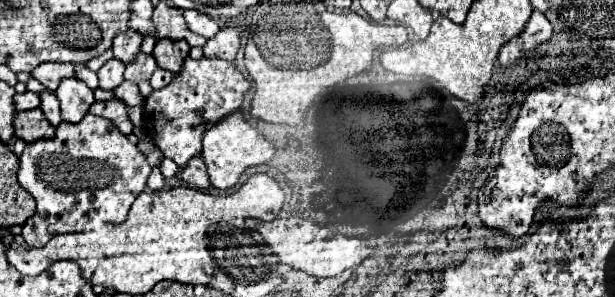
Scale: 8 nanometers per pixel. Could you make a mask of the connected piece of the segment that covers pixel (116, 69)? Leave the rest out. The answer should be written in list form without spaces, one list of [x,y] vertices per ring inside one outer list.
[[[110,59],[110,61],[106,61],[100,69],[98,69],[98,79],[100,79],[100,87],[102,89],[114,89],[116,85],[120,85],[120,81],[124,79],[122,77],[122,73],[124,73],[124,63],[120,63],[118,59]]]

